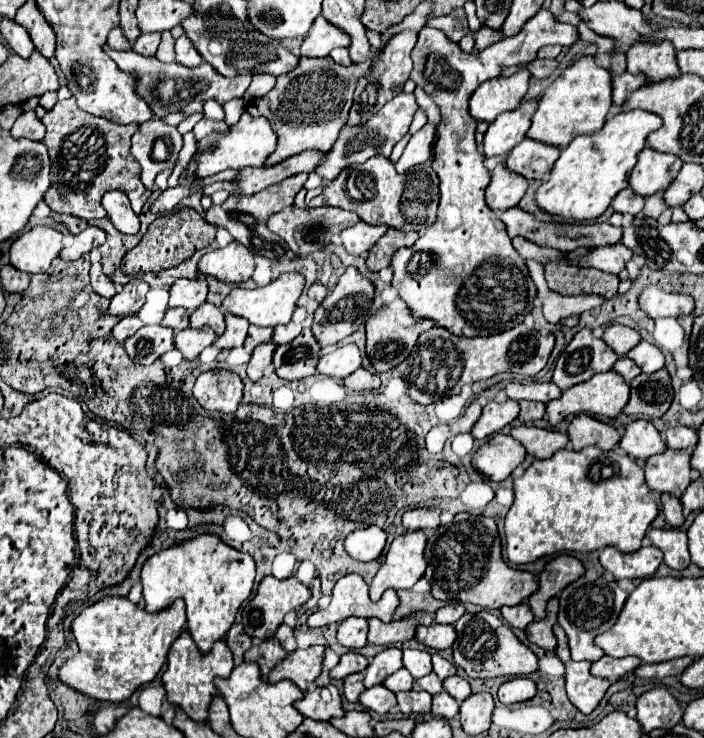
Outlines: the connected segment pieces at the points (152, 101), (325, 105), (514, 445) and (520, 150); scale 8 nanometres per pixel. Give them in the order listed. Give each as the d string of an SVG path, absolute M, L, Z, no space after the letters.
M104 46L104 50L118 64L120 70L132 72L138 78L138 92L140 92L140 96L144 96L144 100L148 100L152 112L158 118L162 118L168 112L178 112L180 108L184 108L184 102L192 102L192 100L206 102L212 98L220 104L226 104L228 100L242 98L250 80L252 80L252 74L238 74L234 78L224 78L208 62L202 62L196 68L188 68L188 66L182 66L178 62L164 64L154 56L142 56L142 54L136 54L134 50L118 52L118 50L112 50L108 46Z
M300 58L300 64L276 78L276 86L262 98L252 100L246 110L252 116L264 116L272 122L272 128L276 128L278 134L278 148L276 152L268 158L270 164L278 164L280 160L314 148L328 152L342 126L348 120L348 110L352 106L352 94L358 84L358 80L368 74L370 70L370 58L364 60L362 64L352 64L352 66L340 66L332 58Z
M498 432L478 448L478 452L472 456L472 466L482 476L502 482L524 460L524 456L526 450L518 440Z
M526 138L516 148L512 148L512 152L506 158L506 164L512 172L518 172L528 180L530 178L544 180L550 174L558 156L560 156L558 146Z

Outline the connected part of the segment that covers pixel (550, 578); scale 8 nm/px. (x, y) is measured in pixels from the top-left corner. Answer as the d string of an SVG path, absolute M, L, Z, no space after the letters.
M570 554L554 556L538 574L538 590L528 598L532 614L536 618L544 618L546 602L552 596L558 596L564 586L568 586L572 580L580 578L582 574L584 574L584 566L578 558Z

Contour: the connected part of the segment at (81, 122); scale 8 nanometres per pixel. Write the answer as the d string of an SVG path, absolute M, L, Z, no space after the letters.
M74 96L58 102L42 118L42 122L46 124L44 144L48 144L48 154L52 160L52 188L44 194L44 200L54 212L74 214L84 220L104 218L106 210L100 204L104 192L122 190L128 194L132 210L140 214L142 206L150 198L150 190L146 190L140 182L140 168L136 168L136 162L128 152L130 138L140 124L122 126L82 112Z

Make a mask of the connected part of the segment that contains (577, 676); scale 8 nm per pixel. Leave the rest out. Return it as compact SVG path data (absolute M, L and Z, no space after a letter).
M554 626L554 636L558 640L556 654L566 666L566 692L570 702L584 714L590 714L598 702L602 700L604 692L608 690L610 682L604 678L596 678L590 674L590 662L576 662L570 658L568 638L562 626Z

